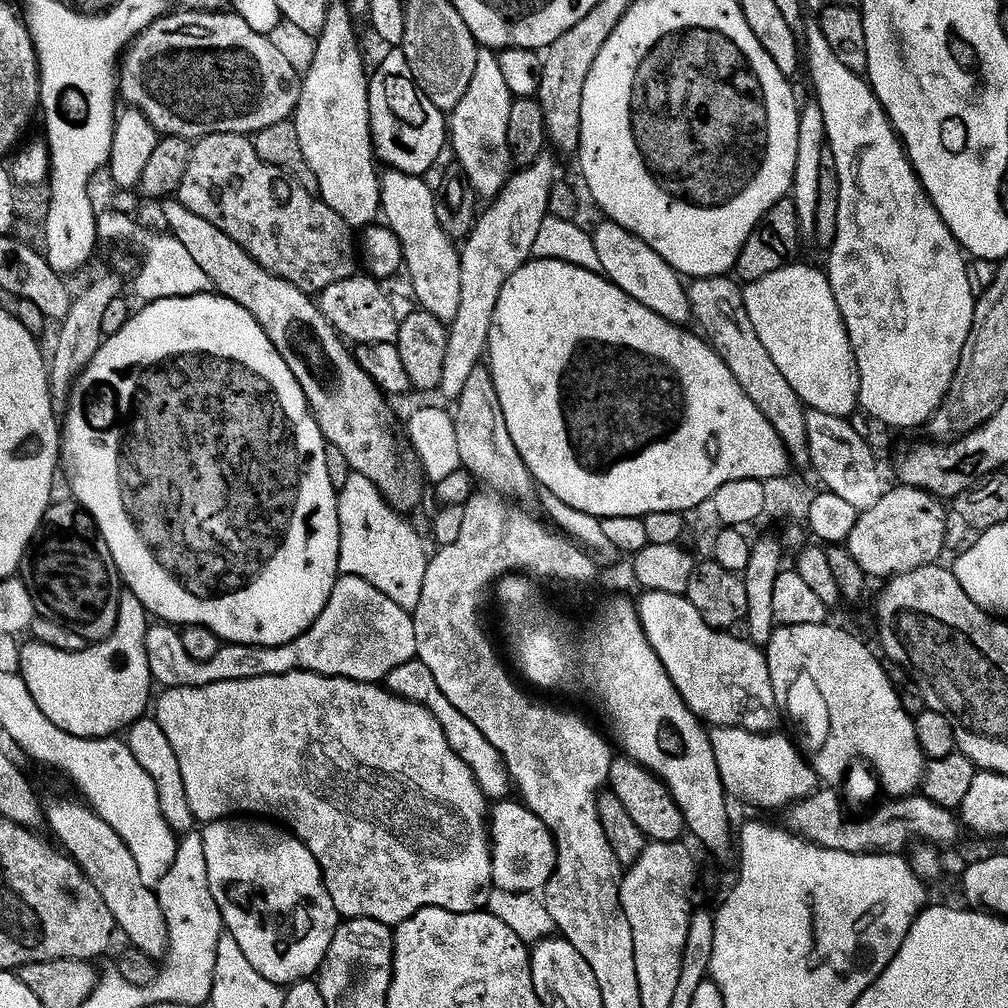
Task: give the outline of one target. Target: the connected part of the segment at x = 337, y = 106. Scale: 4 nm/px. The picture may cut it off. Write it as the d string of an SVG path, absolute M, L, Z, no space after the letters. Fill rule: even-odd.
M342 6L342 8L333 7L329 16L324 19L324 28L315 37L316 49L312 52L312 61L308 64L308 69L303 69L302 79L300 81L300 93L298 94L298 102L296 103L296 111L294 113L294 123L298 130L298 142L300 143L300 149L304 155L304 162L307 171L312 171L316 175L316 184L320 187L323 203L329 204L339 216L344 217L345 221L349 225L355 226L355 224L367 225L372 215L377 215L380 208L380 185L378 183L377 173L372 173L372 160L374 161L374 149L372 146L372 137L368 131L368 76L366 75L366 68L364 72L364 60L360 57L360 48L356 45L356 38L352 30L352 20L350 17L349 9Z

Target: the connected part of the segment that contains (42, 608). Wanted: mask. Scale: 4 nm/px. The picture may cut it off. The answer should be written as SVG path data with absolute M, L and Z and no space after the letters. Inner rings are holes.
M65 498L61 504L49 503L30 555L22 564L23 571L32 572L28 588L33 597L40 598L36 600L37 613L61 620L70 631L85 636L88 642L103 640L100 632L107 636L112 633L120 609L122 581L105 552L92 517L79 504Z

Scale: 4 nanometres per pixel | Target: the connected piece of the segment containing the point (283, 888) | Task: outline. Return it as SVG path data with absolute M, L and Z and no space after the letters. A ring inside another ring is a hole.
M248 818L210 820L201 831L202 850L206 854L208 889L220 911L227 935L242 946L246 962L281 986L311 977L324 961L330 938L338 923L336 907L320 877L320 867L310 850L291 831L279 832L272 822L251 824ZM286 906L292 908L292 920L286 921Z

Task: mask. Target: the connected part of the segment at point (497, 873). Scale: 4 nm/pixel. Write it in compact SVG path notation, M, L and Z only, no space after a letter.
M512 798L495 801L488 812L491 849L491 885L512 892L541 891L556 865L556 844L552 832L537 815Z

